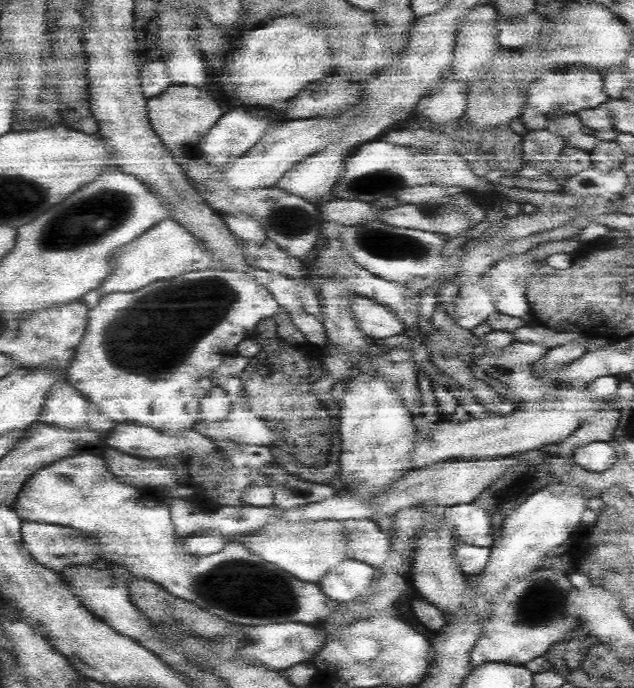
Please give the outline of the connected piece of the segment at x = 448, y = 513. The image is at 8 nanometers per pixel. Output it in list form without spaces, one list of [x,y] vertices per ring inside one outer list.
[[[460,503],[444,508],[445,523],[458,542],[478,546],[493,546],[492,523],[481,508],[472,503]]]

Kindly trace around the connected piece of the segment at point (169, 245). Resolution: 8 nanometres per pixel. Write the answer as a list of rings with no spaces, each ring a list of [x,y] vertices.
[[[165,218],[138,236],[136,240],[118,247],[110,256],[110,268],[107,277],[97,288],[103,294],[110,292],[132,292],[142,286],[148,286],[150,282],[156,282],[160,278],[172,278],[185,272],[204,271],[208,269],[235,270],[237,265],[214,258],[210,251],[210,244],[198,236],[198,232],[190,232],[186,224],[179,224],[172,218]]]

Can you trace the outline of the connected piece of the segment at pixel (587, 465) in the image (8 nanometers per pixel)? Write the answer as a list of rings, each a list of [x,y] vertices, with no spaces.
[[[592,442],[592,444],[580,446],[573,453],[573,460],[584,470],[602,472],[608,470],[616,462],[617,455],[614,447],[608,442]]]

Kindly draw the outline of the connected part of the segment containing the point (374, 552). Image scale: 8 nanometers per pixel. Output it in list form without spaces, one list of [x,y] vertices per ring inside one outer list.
[[[354,519],[345,521],[345,524],[349,558],[375,567],[383,565],[392,546],[387,528],[374,524],[370,519]]]

